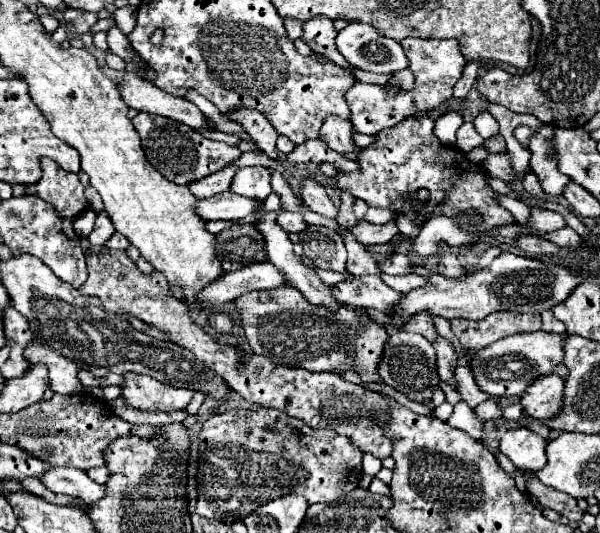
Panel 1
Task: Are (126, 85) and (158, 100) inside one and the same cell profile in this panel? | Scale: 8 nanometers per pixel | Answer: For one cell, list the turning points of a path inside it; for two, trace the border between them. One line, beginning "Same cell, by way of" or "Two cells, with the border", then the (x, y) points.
Same cell, by way of (141, 96)

